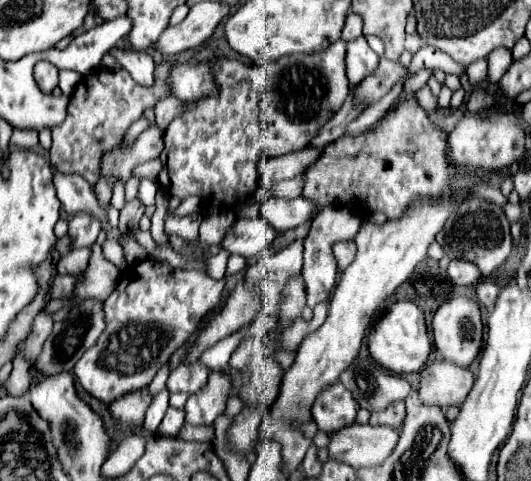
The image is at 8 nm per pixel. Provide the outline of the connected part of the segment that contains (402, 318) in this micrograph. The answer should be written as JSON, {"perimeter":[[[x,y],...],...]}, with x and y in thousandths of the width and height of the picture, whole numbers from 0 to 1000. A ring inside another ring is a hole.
{"perimeter":[[[768,624],[734,632],[731,649],[701,682],[693,723],[697,723],[701,744],[712,748],[734,773],[746,773],[757,782],[757,778],[795,769],[795,761],[802,757],[806,736],[814,728],[802,661],[798,661],[795,644],[780,628],[768,628]]]}

